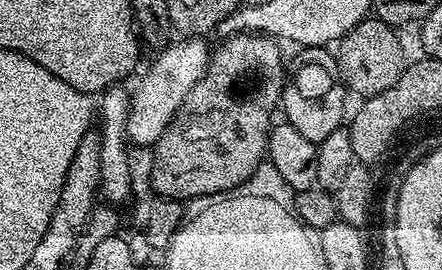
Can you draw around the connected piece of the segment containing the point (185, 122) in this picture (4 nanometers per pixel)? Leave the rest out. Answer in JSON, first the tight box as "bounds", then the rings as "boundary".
{"bounds":[150,34,286,200],"boundary":[[[237,34],[221,41],[209,55],[207,72],[194,84],[179,105],[178,112],[152,147],[150,172],[152,194],[162,198],[193,200],[208,194],[222,193],[243,184],[257,169],[267,151],[267,139],[272,128],[272,112],[281,103],[286,66],[275,39],[267,35]]]}

